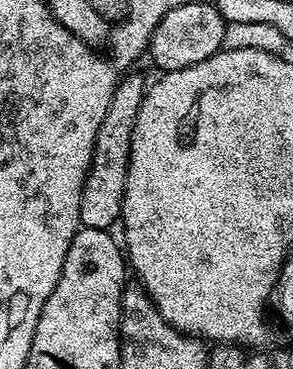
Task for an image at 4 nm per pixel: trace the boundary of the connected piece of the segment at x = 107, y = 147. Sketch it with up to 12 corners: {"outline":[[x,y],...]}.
{"outline":[[146,80],[116,81],[82,190],[80,223],[120,220]]}

